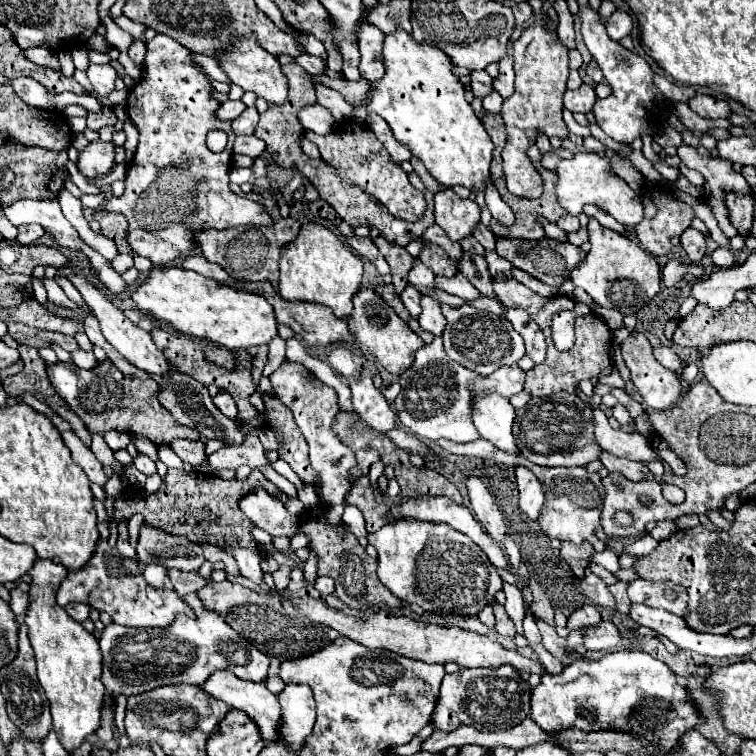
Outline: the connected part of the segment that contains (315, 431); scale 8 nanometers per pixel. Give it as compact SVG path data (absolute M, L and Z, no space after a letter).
M290 362L282 364L270 376L270 382L274 388L274 396L292 410L294 420L310 446L310 464L318 474L318 480L314 482L314 490L316 490L318 498L328 506L342 504L346 492L352 486L350 484L350 468L354 468L356 456L350 448L346 448L346 444L340 442L340 438L332 430L332 422L340 412L338 396L336 396L334 388L322 384L320 380L308 382L308 370L302 364L290 364Z

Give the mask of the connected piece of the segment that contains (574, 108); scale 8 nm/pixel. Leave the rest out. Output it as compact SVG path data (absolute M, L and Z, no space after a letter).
M582 84L578 90L568 90L568 92L564 94L564 106L566 106L570 112L588 114L588 112L592 112L594 102L596 102L596 92L594 92L594 88L588 86L588 84Z

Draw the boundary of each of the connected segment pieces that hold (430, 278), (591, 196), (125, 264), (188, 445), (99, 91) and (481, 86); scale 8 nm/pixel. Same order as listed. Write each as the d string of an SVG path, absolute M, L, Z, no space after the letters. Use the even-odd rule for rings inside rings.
M418 258L414 260L414 268L410 270L408 280L410 280L410 284L416 286L416 288L430 288L430 290L436 288L436 282L434 282L434 274L432 274L432 270L426 268Z
M578 152L572 160L562 160L558 164L558 182L556 182L556 194L562 208L568 210L568 214L578 216L584 208L584 204L600 206L604 212L612 214L620 224L634 228L634 224L640 224L644 220L642 214L642 202L640 196L620 178L612 172L610 160L606 156L598 156L596 152Z
M118 254L118 256L110 262L110 266L112 266L118 274L124 274L126 270L130 270L130 268L134 266L134 260L132 260L132 256L128 256L128 254Z
M178 438L178 440L174 440L170 444L170 448L174 450L174 454L178 454L184 462L188 462L192 466L198 466L206 458L206 454L204 454L204 442L200 442L200 440L192 442L192 440Z
M90 64L86 70L88 80L94 86L94 94L98 98L104 98L114 90L114 80L116 80L116 70L110 64Z
M484 70L470 72L470 90L476 98L484 98L492 90L492 78Z

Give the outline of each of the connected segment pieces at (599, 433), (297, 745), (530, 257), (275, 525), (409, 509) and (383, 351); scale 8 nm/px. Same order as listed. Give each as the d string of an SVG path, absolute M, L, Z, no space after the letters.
M594 408L594 438L606 452L614 456L636 460L636 462L652 462L652 460L660 462L658 450L650 446L646 436L638 432L630 434L624 430L610 428L608 416L600 408Z
M286 684L278 694L282 706L282 724L278 724L280 742L290 748L290 752L300 754L302 742L310 736L314 728L314 698L306 684Z
M502 238L502 258L506 258L512 266L538 278L540 282L544 282L552 288L560 288L570 278L572 268L586 258L586 252L580 246L574 246L570 242L558 242L558 240L550 240L550 238L542 238L542 240Z
M260 488L246 494L240 500L240 508L258 528L266 530L270 536L292 538L300 530L298 518L292 516L280 500L272 498L268 492Z
M420 496L418 500L410 500L410 498L402 498L400 504L392 506L390 512L388 512L388 522L396 522L396 520L404 520L404 518L416 518L416 520L424 520L424 522L438 522L438 524L448 524L452 526L454 530L466 534L468 538L472 538L482 550L484 554L490 558L490 562L502 570L508 566L508 558L504 554L504 550L480 528L480 524L476 522L476 518L472 516L472 512L466 508L466 506L460 506L460 504L454 504L450 498L446 496Z
M362 288L358 290L358 294L354 296L354 310L352 314L346 318L348 328L356 340L356 344L360 344L358 348L366 354L366 356L376 356L378 362L390 372L390 374L402 374L406 368L410 368L412 360L414 360L414 352L422 346L420 336L416 336L406 322L382 300L382 296L378 296L372 288Z

